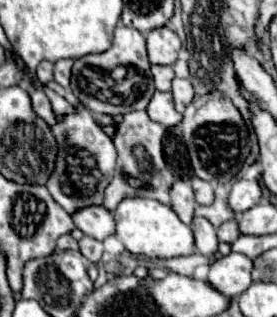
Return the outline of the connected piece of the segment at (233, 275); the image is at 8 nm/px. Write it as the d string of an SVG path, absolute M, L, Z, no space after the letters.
M229 253L211 263L207 283L225 297L241 295L251 285L253 261L241 253Z

